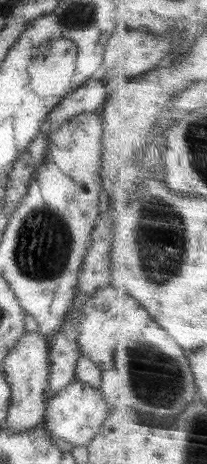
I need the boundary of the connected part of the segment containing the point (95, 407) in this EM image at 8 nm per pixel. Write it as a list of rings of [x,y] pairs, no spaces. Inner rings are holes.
[[[75,380],[47,400],[43,423],[54,440],[62,439],[73,446],[87,446],[100,431],[102,423],[106,421],[111,410],[98,387]]]

